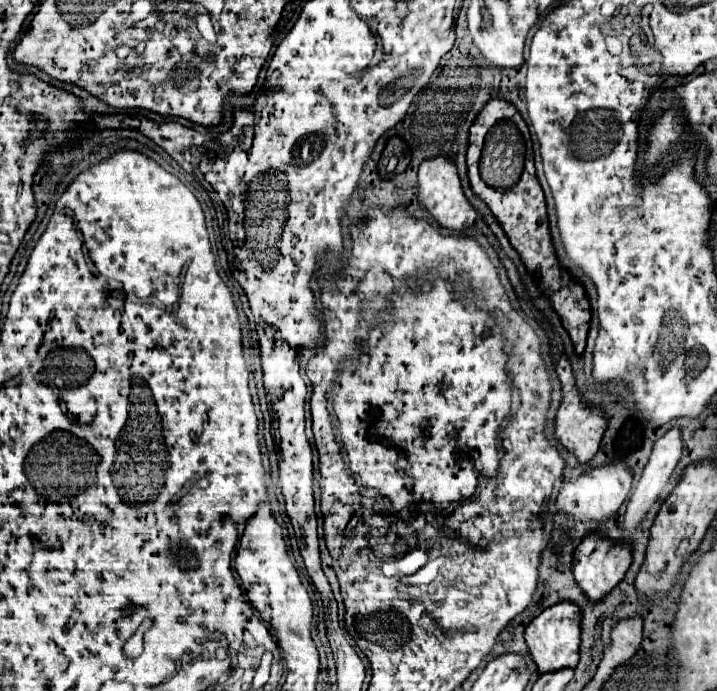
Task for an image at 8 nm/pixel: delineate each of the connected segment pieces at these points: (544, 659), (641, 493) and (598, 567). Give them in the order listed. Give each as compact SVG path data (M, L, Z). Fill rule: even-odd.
M560 601L548 609L544 609L532 623L526 627L526 643L534 663L540 673L550 673L562 667L578 665L580 651L580 607L570 601Z
M672 427L666 435L662 435L654 443L650 461L638 485L632 491L626 519L624 519L626 531L634 531L636 525L646 517L646 511L652 507L658 493L668 483L680 455L682 455L682 433L680 433L680 427Z
M598 531L588 533L582 543L574 551L574 561L572 561L572 571L576 577L576 583L580 589L592 599L598 601L602 599L610 589L614 589L616 583L620 583L630 569L632 563L632 545L630 543L614 543L606 537L602 537Z

